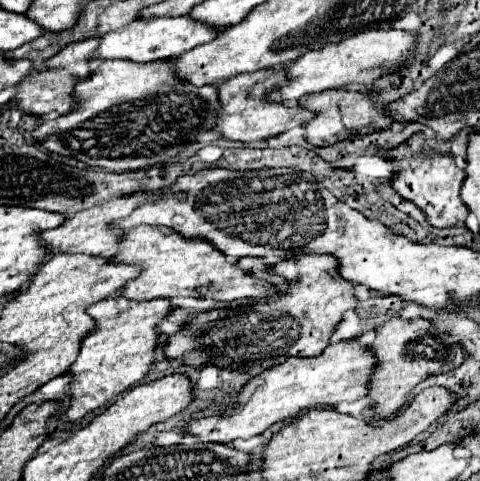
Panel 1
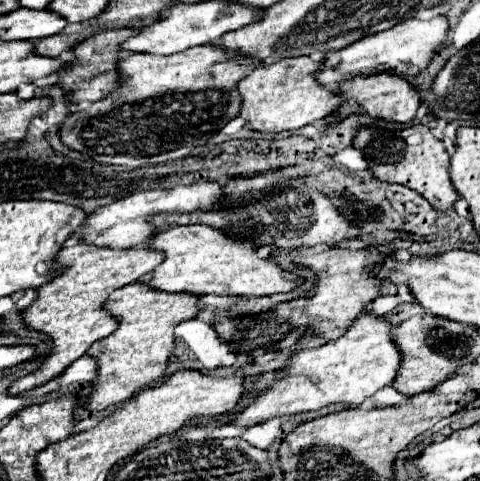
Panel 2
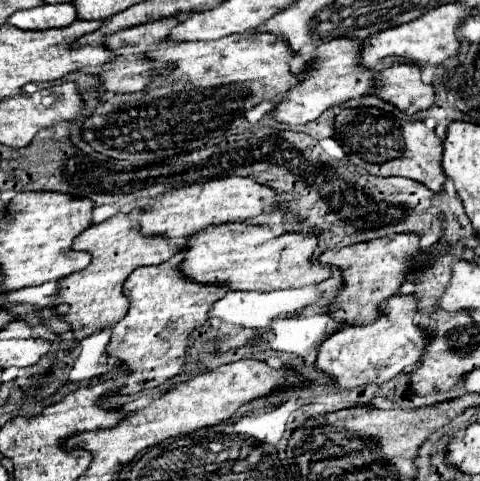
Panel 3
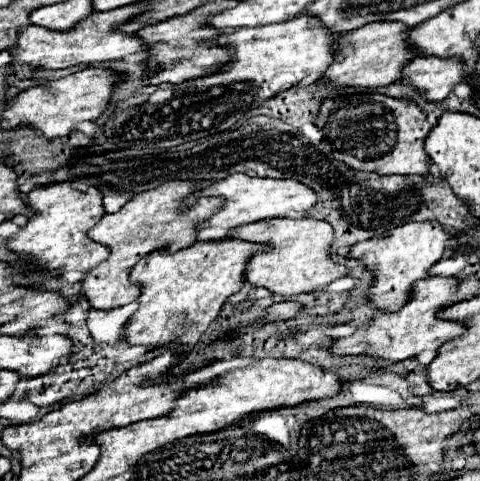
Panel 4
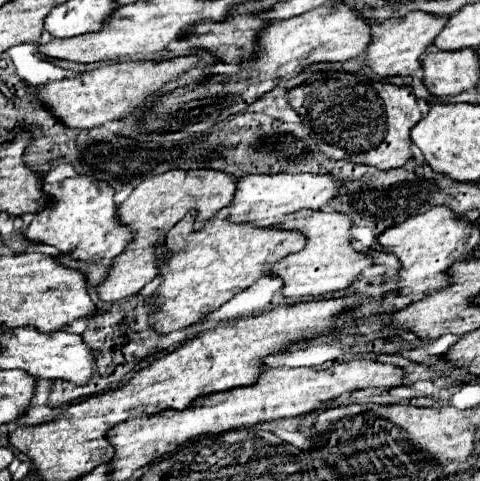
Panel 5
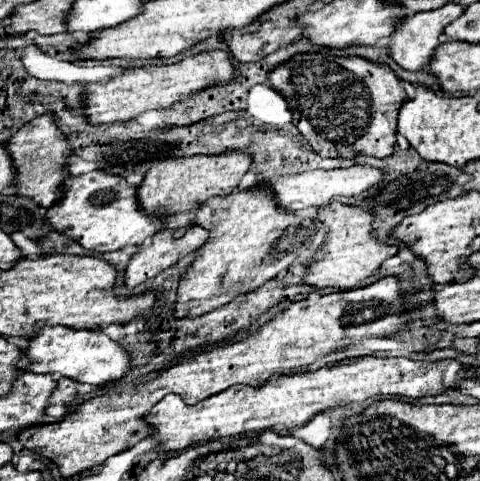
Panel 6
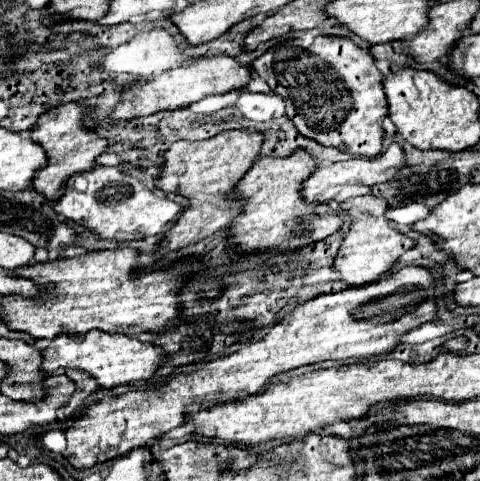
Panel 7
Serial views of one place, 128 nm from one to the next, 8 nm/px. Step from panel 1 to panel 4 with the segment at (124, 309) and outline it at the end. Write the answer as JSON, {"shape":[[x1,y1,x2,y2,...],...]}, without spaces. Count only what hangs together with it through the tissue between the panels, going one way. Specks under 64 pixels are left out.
{"shape":[[216,240,216,242,196,242,194,246,180,250,180,252,174,252,174,254,172,252,154,252,152,256,142,258,130,272,130,280,140,286,140,296,138,296,138,310,128,318,128,322,124,326,126,342,132,344,132,346,146,346,148,350,154,350,154,348,160,348,160,346,176,346,176,348,190,348,192,350,196,346,196,342,200,340,200,336,210,326,210,322,218,316,218,312,226,304,226,300,244,286,244,260,248,260,248,256,252,256,252,244,244,244,242,240]]}

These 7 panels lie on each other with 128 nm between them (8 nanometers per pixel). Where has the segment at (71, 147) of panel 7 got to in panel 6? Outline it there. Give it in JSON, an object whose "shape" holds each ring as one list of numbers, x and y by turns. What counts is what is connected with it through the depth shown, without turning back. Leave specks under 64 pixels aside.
{"shape":[[48,116,34,118,8,140,6,150,12,158,12,164,16,166,14,186,18,188,18,196,30,198,34,204,40,204,42,208,50,208,60,196,60,184,64,182,64,178,68,178,66,158,70,156,68,140,64,142,64,136,60,136,56,124,52,124]]}

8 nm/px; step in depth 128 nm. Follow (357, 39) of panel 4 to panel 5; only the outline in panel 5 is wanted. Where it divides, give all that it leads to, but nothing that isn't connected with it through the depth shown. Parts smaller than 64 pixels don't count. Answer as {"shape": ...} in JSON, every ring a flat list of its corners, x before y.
{"shape":[[412,12,408,14,408,18,394,18,394,20,384,20,380,24,370,24,370,46,366,54,360,58,360,62,370,66,380,78,414,76,420,70,418,56,432,46,432,40,436,38,444,22,446,18]]}

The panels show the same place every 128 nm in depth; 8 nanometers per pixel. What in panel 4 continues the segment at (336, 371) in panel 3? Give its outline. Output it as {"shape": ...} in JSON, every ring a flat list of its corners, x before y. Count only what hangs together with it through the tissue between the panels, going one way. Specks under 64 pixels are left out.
{"shape":[[424,278,412,284,412,296,402,306,400,312,394,314,376,314,370,324,360,326,352,336,340,338,332,344,332,356,374,356,384,358,392,362,400,362,406,358,418,356,422,350,436,350,444,340,450,340,452,336,460,336,464,332,464,324,436,320,436,314,440,310,440,304,456,292,456,280,454,278]]}

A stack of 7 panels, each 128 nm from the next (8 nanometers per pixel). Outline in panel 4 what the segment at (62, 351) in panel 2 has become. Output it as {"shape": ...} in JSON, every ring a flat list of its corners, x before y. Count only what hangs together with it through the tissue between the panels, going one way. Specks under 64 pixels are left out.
{"shape":[[166,182,156,190,134,196,118,212,102,216,102,220,88,232,88,238,110,248,110,256,96,268,88,270,82,282,82,296,88,300,90,308,114,310,134,302,140,294,140,288,130,282,130,270,140,258,156,250,176,252,194,244,196,224,204,220,204,216,212,216,212,212,216,212,216,200,200,200,192,212,176,212,176,204,180,204,188,192,196,192,192,182]]}

